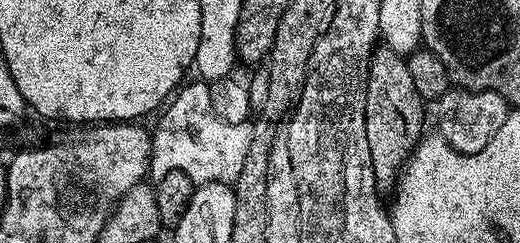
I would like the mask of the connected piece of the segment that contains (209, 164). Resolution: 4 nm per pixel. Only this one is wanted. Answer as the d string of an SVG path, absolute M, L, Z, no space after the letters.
M183 83L173 93L172 99L165 105L161 115L157 117L158 125L152 128L150 141L148 176L151 181L157 182L160 178L164 178L164 174L172 174L172 170L180 170L188 174L188 178L192 178L195 186L233 185L243 169L253 138L251 125L229 124L220 119L212 110L209 83L197 83Z

